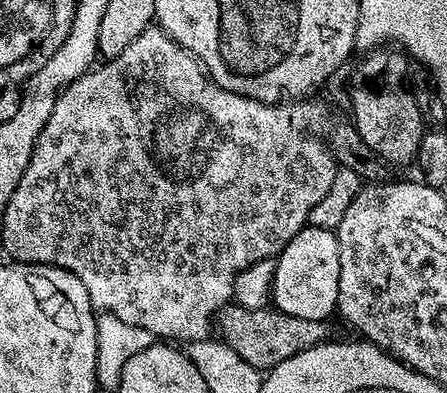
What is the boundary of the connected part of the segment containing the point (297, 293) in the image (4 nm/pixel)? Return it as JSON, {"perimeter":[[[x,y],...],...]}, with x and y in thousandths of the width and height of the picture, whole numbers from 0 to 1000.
{"perimeter":[[[687,570],[633,628],[617,669],[606,768],[620,789],[716,817],[736,814],[749,799],[758,761],[761,649],[756,601],[745,585]]]}

